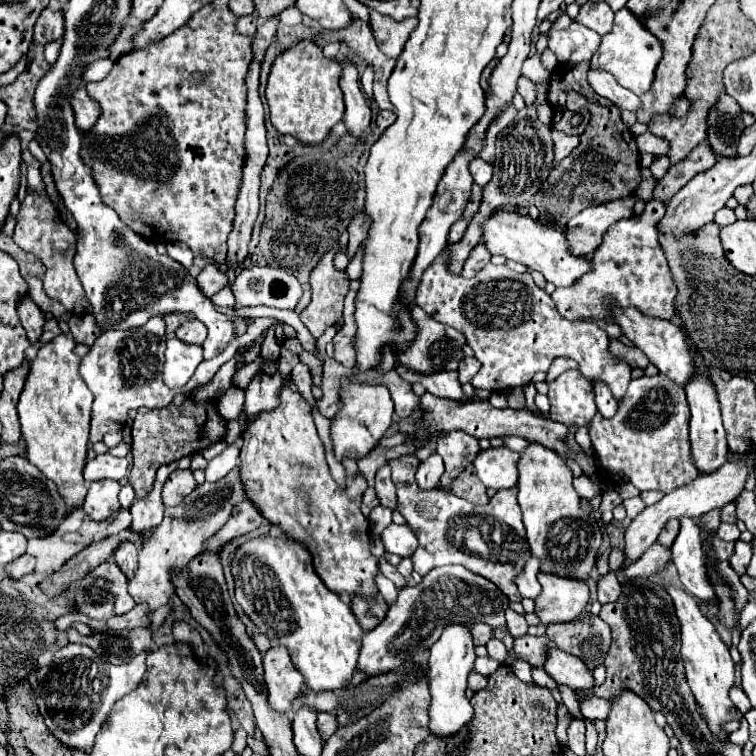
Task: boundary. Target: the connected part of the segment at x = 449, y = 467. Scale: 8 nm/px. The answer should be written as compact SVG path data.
M453 432L453 434L445 434L439 442L435 452L443 458L445 462L445 472L437 482L437 490L445 490L451 492L451 484L453 478L457 478L457 474L461 474L461 470L465 470L465 466L469 466L473 462L473 458L481 452L479 440L465 434L465 432Z

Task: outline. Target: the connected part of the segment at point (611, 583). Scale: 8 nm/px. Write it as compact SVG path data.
M607 572L605 576L599 576L597 580L597 600L601 604L607 604L607 602L617 602L617 598L621 596L621 582L617 580L617 574L613 572Z

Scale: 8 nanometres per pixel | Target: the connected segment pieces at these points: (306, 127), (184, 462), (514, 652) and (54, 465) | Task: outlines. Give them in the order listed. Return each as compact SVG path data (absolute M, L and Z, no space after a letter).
M311 40L297 42L295 46L279 54L271 66L267 84L271 124L281 134L291 134L301 144L321 144L331 132L331 128L341 122L345 112L339 76L339 62L325 58L321 48Z
M189 456L177 460L177 462L171 462L171 464L165 464L157 470L157 480L155 480L155 486L153 490L141 498L141 500L135 500L133 506L131 506L131 516L133 516L133 522L131 522L131 530L145 536L149 530L157 528L161 524L161 518L163 518L163 502L161 502L161 490L163 490L163 484L167 480L167 476L177 470L177 468L189 468Z
M525 634L525 636L513 638L513 648L509 650L509 656L507 656L507 660L503 664L511 666L517 658L521 658L521 660L529 662L531 666L543 666L545 650L549 646L553 646L553 644L549 644L549 638L545 638L545 636L537 638L537 636Z
M23 298L19 304L19 318L32 345L37 346L37 358L33 360L23 392L17 402L21 434L27 444L27 460L41 470L49 480L57 484L65 502L69 502L69 514L83 504L87 494L87 484L83 480L83 468L87 462L87 442L91 421L93 394L87 390L85 382L77 374L79 356L73 352L75 340L59 334L53 342L41 344L44 312L31 298Z

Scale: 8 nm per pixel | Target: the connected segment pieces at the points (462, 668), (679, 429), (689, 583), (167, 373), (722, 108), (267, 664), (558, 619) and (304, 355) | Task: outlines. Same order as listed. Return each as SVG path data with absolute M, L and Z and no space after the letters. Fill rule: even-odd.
M451 624L443 630L441 638L431 646L431 656L427 662L427 678L429 678L429 692L431 692L431 704L429 704L429 730L437 738L455 736L461 728L465 728L473 720L473 706L465 696L467 690L467 676L473 670L475 662L473 652L473 638L469 634L467 626Z
M665 374L641 376L637 380L631 380L625 398L621 398L619 402L617 414L613 418L601 418L601 414L597 412L587 430L599 464L617 484L631 482L639 490L673 492L675 488L685 486L699 476L697 466L693 466L693 458L689 458L689 404L685 398L685 390L671 378L665 378Z
M681 518L679 522L681 522L681 530L671 546L673 564L679 570L679 578L695 598L707 604L717 604L717 594L709 580L701 530L693 518Z
M177 338L167 340L163 382L169 388L181 388L193 376L195 368L203 362L203 348L195 344L185 344Z
M721 94L719 102L709 110L707 120L709 120L709 130L707 130L709 144L721 156L731 156L745 128L741 120L741 108L731 96Z
M283 646L269 648L263 658L265 684L269 690L269 704L279 712L291 712L291 702L301 694L305 678L293 666L289 652Z
M537 574L541 594L535 600L535 614L543 626L577 620L589 602L589 586L583 580Z
M304 350L299 355L300 362L307 364L310 368L310 371L313 372L313 382L315 384L321 384L321 374L323 366L321 366L321 362L316 358L313 352L308 352Z

